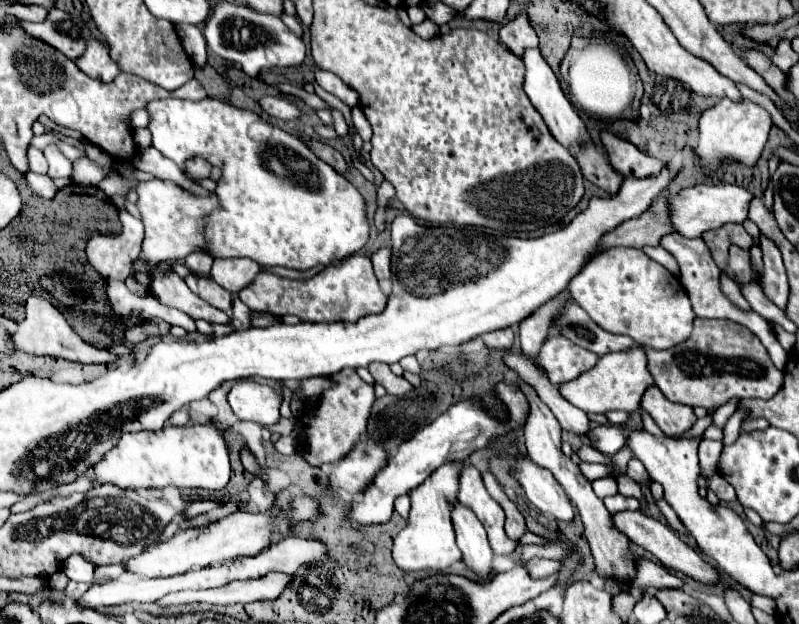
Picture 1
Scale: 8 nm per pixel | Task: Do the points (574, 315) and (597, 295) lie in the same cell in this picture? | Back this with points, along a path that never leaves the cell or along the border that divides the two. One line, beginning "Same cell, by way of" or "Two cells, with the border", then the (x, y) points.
Two cells, with the border (573, 301), (579, 304), (585, 310), (585, 313), (588, 313), (588, 316), (598, 326), (604, 328), (604, 330), (632, 338)

